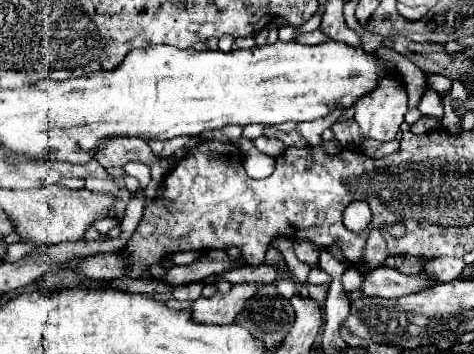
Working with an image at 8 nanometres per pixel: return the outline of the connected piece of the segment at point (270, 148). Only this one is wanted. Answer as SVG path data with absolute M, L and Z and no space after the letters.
M260 136L254 140L254 146L270 156L278 156L280 152L284 152L284 142L278 140L278 138L266 138L266 136Z

